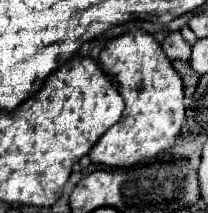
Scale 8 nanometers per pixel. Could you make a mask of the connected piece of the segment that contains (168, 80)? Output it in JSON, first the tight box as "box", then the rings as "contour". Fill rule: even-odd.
{"box":[90,29,184,167],"contour":[[[142,29],[130,31],[110,41],[102,49],[98,63],[110,77],[118,81],[126,109],[122,119],[110,127],[90,149],[90,161],[108,167],[130,167],[170,149],[182,131],[184,93],[182,79],[174,71],[170,59],[162,53],[160,43]]]}

